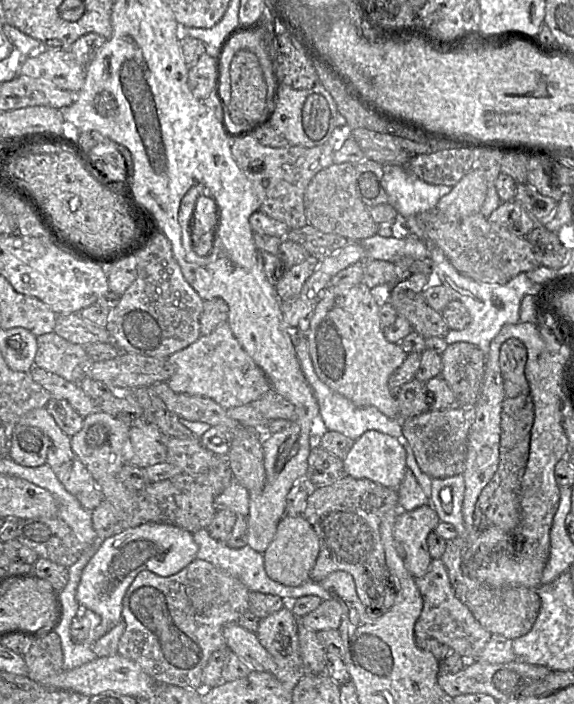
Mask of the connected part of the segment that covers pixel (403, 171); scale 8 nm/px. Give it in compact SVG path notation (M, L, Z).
M405 166L383 168L382 187L388 196L388 204L395 208L402 220L436 209L440 198L452 190L449 186L422 181Z

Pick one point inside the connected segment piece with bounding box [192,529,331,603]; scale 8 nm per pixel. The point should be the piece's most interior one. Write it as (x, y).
(245, 563)

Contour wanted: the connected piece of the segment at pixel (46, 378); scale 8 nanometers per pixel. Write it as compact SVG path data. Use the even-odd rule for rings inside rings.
M39 367L30 370L33 380L49 392L51 398L66 400L83 418L96 412L95 405L79 384L65 380Z

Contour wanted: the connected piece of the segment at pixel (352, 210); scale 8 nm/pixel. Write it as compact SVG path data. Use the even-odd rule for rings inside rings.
M352 163L332 164L319 171L308 184L303 201L307 225L323 233L342 236L349 242L359 242L377 235L378 225L357 195L355 165Z

